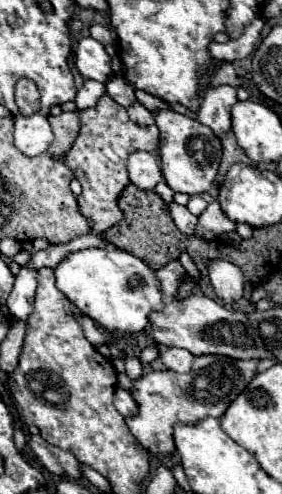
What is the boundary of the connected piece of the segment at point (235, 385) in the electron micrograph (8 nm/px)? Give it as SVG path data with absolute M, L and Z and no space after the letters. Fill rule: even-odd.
M199 355L193 361L189 373L175 371L149 371L137 381L131 381L125 373L119 375L119 387L133 389L133 399L139 403L139 415L127 417L125 425L131 435L149 453L161 459L169 459L173 453L173 425L177 421L197 423L203 417L221 417L229 403L249 385L257 373L257 359L227 359L225 355Z

